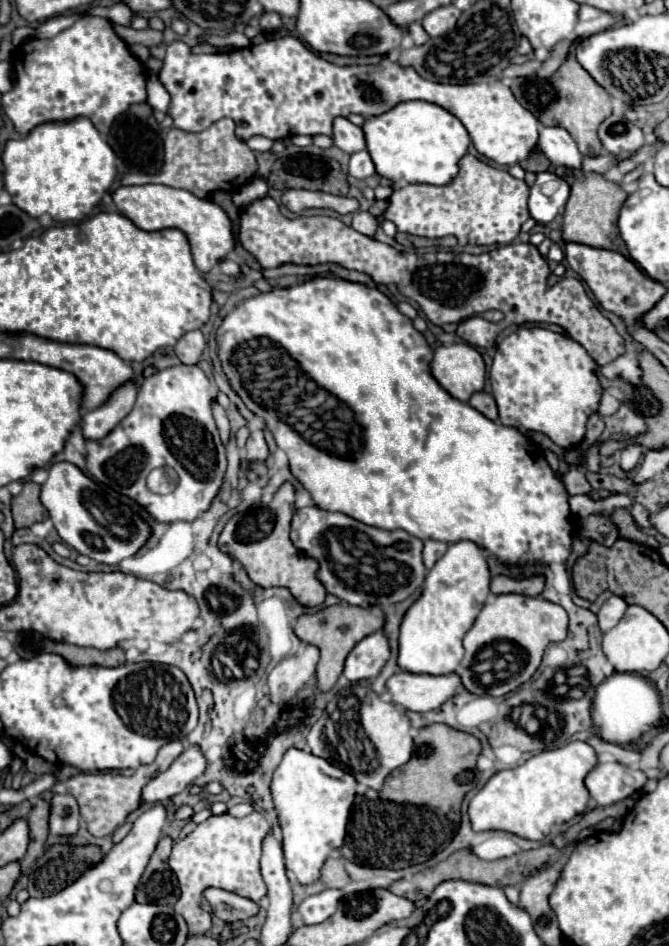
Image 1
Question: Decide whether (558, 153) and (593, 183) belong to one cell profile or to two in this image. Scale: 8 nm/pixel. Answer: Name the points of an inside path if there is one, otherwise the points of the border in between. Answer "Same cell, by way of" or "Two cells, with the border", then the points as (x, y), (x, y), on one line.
Two cells, with the border (538, 148), (549, 158), (549, 161), (551, 161), (553, 165), (562, 168), (571, 168), (572, 170), (581, 168)

